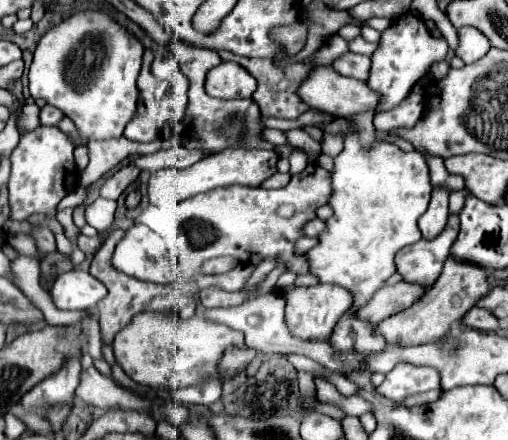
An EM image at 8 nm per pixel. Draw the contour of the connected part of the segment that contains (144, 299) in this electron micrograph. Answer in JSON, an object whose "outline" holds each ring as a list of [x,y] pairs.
{"outline":[[[112,230],[110,236],[106,238],[106,242],[102,244],[102,248],[94,254],[92,258],[92,266],[90,266],[90,274],[96,276],[108,290],[108,294],[96,304],[98,310],[98,320],[100,320],[100,332],[102,338],[106,342],[112,342],[112,338],[120,332],[120,328],[124,328],[130,318],[134,314],[140,314],[144,310],[156,310],[156,312],[174,312],[180,318],[190,318],[196,314],[196,300],[192,298],[192,294],[182,294],[178,288],[174,288],[172,284],[154,284],[154,282],[140,282],[136,278],[130,278],[122,272],[116,272],[112,268],[112,254],[116,244],[124,238],[124,230]]]}

